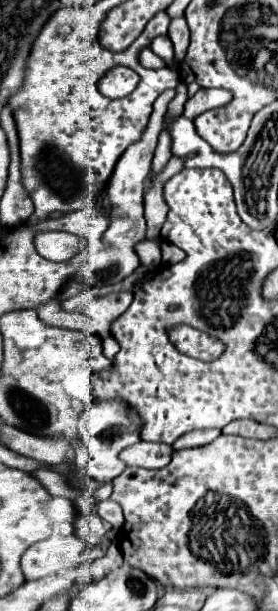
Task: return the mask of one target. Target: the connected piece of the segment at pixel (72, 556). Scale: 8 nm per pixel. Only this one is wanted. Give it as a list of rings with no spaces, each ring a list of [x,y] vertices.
[[[77,535],[69,537],[49,537],[31,545],[21,557],[21,569],[27,581],[35,581],[47,575],[53,575],[61,569],[73,567],[79,563],[79,555],[85,551],[85,541]]]

